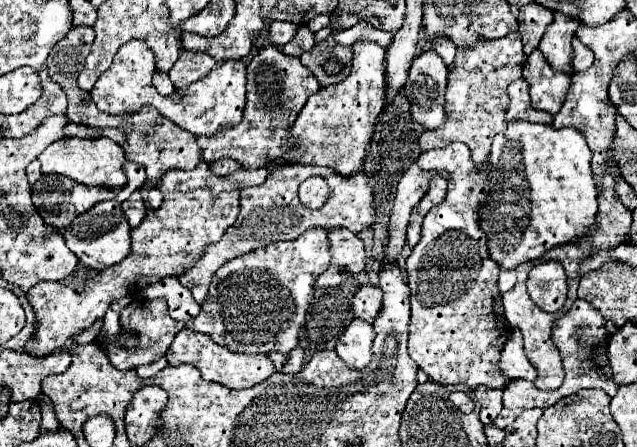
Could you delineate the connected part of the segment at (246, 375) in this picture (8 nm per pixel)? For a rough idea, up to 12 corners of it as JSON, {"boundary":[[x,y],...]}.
{"boundary":[[180,330],[166,358],[232,388],[276,370],[266,354],[234,354],[206,334]]}

